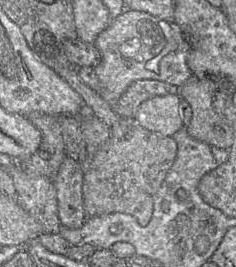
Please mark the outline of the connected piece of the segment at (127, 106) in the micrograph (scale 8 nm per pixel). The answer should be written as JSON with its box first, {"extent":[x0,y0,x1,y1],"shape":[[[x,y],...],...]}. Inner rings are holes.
{"extent":[111,80,178,119],"shape":[[[159,80],[134,81],[111,107],[119,117],[134,119],[142,102],[158,95],[178,94],[178,89],[177,86]]]}

